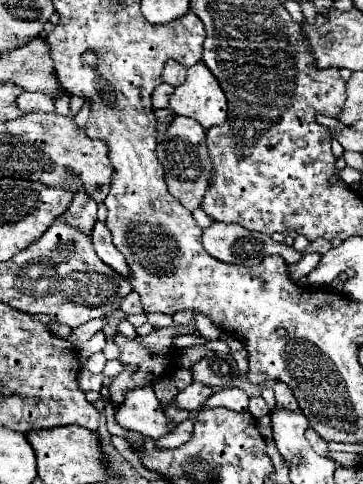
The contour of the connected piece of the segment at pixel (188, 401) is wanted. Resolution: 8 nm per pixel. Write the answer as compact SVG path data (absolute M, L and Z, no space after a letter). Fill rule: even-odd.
M192 382L186 390L182 390L176 398L174 398L174 406L182 408L182 410L200 410L202 404L208 400L208 396L212 396L212 388Z

